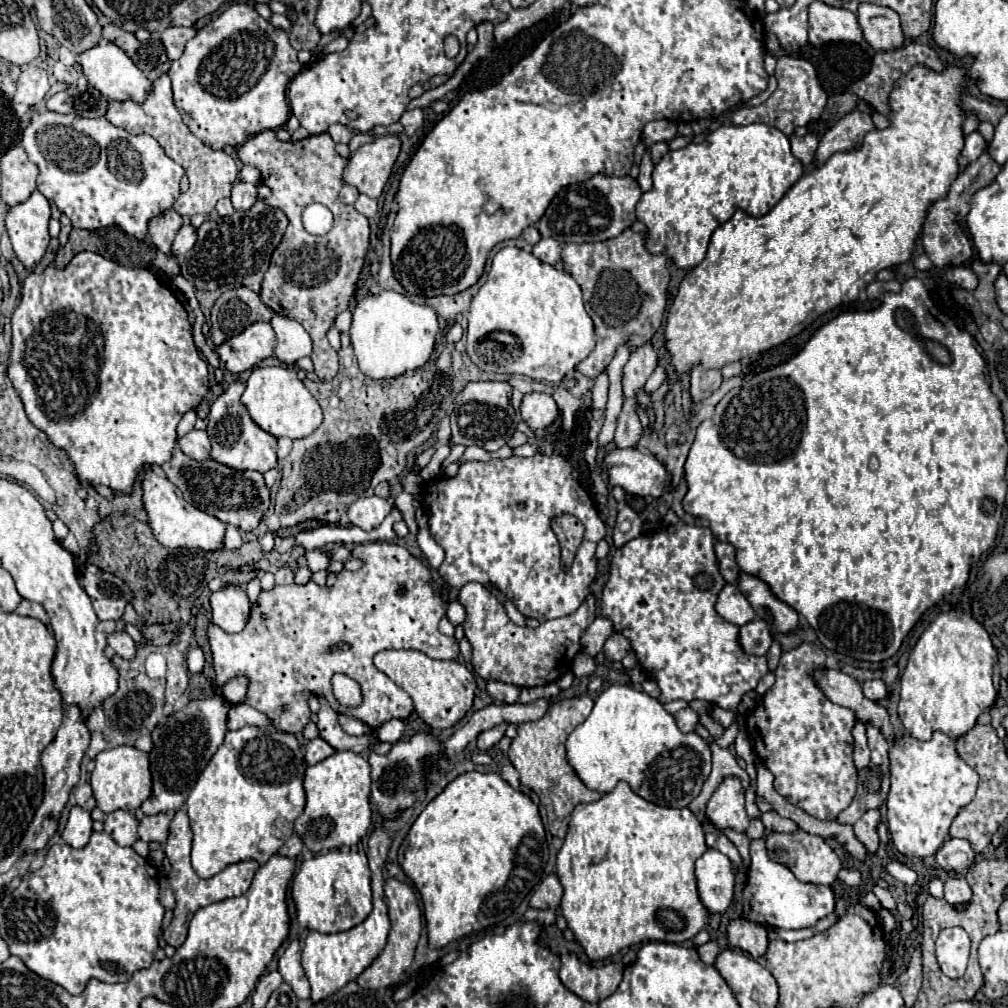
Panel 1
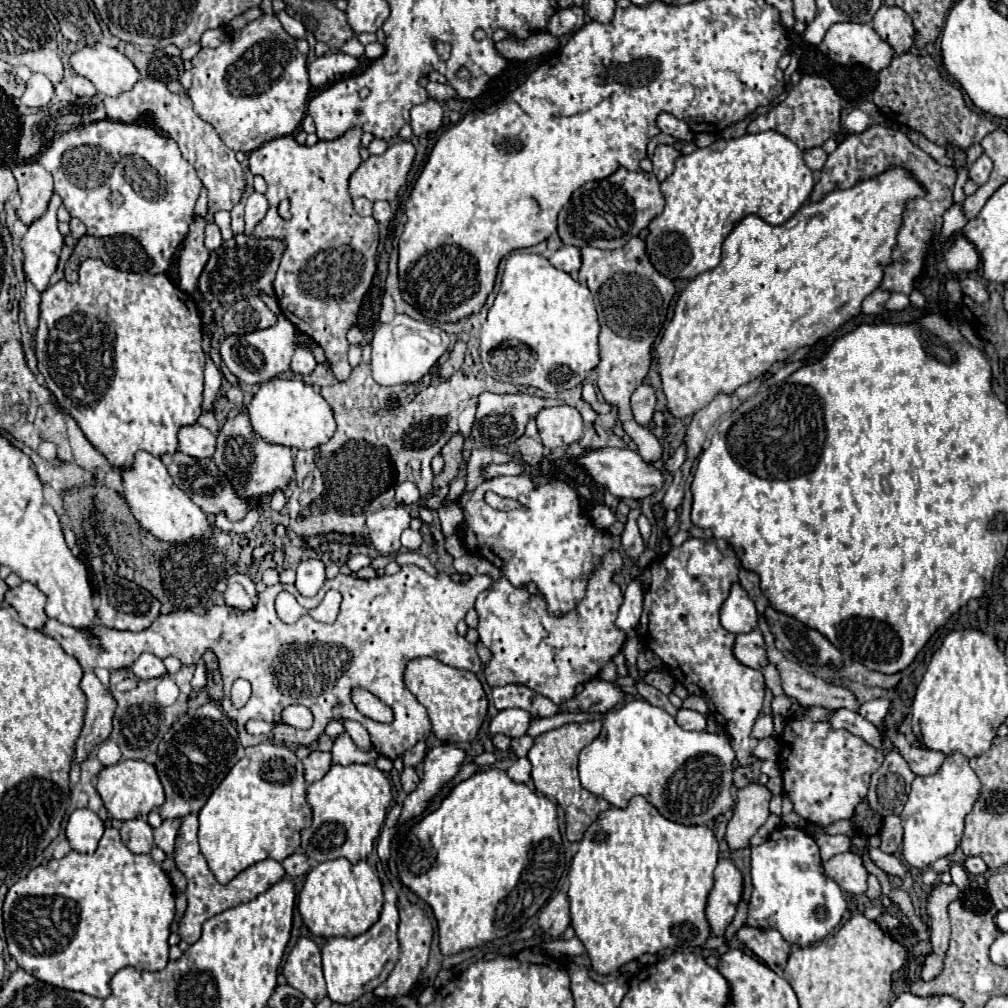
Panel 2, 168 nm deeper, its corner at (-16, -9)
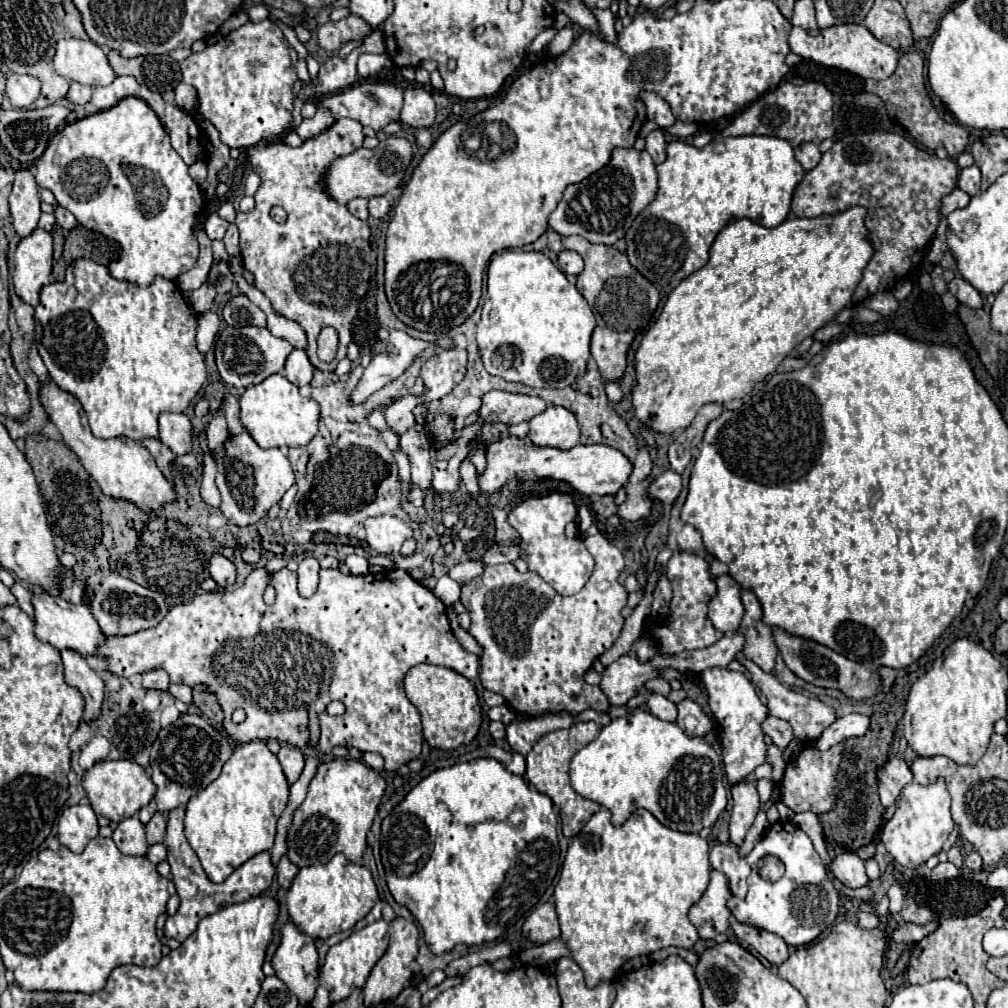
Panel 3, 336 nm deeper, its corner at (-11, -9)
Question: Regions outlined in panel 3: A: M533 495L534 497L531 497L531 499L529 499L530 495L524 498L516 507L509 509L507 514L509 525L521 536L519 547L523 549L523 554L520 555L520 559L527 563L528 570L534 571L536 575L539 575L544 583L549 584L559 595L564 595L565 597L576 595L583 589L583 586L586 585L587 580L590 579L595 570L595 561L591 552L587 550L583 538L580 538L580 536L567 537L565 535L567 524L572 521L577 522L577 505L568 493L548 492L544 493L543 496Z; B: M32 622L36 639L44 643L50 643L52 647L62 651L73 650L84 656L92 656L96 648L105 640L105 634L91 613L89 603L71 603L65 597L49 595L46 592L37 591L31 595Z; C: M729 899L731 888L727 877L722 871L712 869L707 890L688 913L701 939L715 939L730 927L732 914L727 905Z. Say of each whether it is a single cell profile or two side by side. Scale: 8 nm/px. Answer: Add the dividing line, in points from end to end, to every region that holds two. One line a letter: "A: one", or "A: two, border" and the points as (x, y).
A: one
B: one
C: one

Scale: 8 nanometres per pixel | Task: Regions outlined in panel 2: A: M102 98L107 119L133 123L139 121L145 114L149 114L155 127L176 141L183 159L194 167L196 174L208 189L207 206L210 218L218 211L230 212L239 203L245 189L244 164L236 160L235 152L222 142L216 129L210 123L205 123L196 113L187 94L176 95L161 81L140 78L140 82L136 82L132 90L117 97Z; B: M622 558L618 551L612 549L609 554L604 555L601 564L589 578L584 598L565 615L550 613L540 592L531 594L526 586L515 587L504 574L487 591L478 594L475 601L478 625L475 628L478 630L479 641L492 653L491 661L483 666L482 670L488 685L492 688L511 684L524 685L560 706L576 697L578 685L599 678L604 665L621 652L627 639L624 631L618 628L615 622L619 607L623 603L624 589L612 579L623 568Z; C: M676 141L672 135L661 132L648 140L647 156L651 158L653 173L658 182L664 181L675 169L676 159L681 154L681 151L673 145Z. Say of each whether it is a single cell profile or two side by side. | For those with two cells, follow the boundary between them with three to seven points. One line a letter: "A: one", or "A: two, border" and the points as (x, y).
A: one
B: one
C: two, border (672, 145), (660, 143), (653, 150), (652, 157)

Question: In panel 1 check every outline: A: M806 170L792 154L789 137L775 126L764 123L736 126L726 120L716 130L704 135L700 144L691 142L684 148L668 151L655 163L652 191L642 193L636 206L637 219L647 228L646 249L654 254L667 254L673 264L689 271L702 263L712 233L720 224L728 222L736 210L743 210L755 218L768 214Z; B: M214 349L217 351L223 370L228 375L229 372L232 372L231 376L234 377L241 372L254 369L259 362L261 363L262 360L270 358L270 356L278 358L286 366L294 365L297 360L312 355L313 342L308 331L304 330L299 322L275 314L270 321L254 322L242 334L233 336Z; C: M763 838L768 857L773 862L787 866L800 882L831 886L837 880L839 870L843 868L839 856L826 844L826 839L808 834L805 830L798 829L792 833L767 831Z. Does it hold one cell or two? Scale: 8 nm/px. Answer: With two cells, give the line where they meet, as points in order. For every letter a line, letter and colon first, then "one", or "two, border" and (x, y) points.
A: one
B: two, border (269, 321), (275, 336), (273, 355)
C: one

